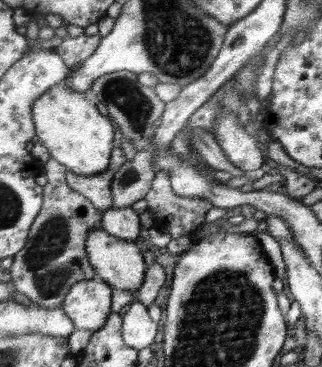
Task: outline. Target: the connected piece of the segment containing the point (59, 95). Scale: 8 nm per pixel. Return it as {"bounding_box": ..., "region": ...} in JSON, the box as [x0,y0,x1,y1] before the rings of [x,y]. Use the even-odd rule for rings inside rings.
{"bounding_box":[32,80,113,176],"region":[[[65,80],[45,90],[32,107],[32,120],[38,137],[51,158],[61,162],[73,173],[97,176],[107,171],[109,153],[113,151],[113,123],[103,117],[93,103],[87,101],[86,92],[73,91]]]}

